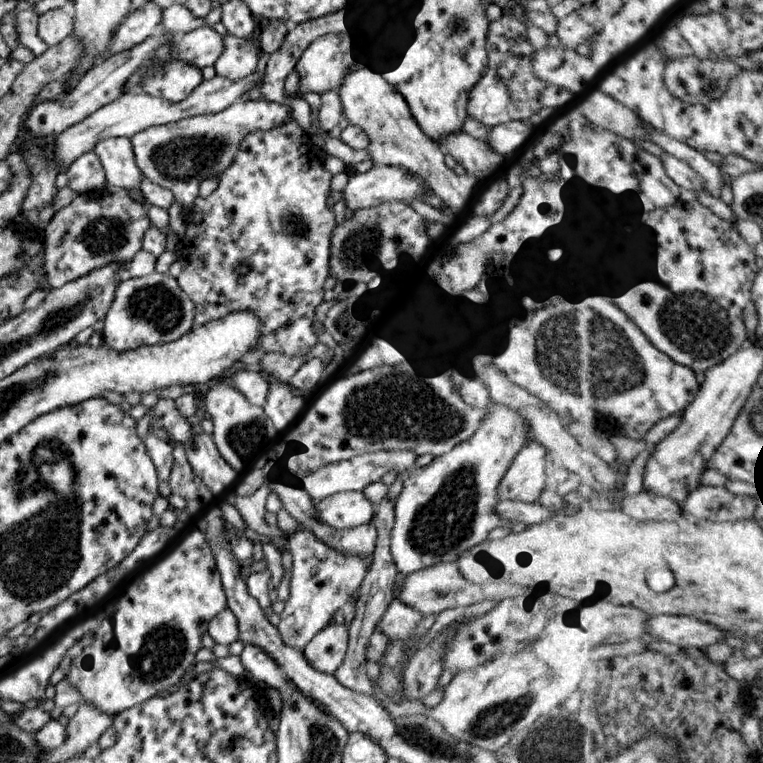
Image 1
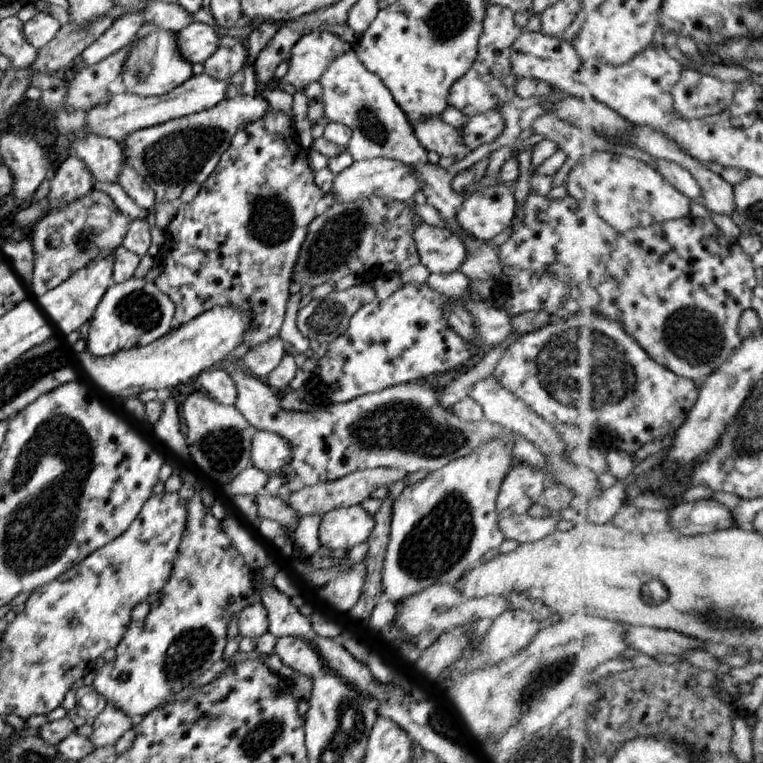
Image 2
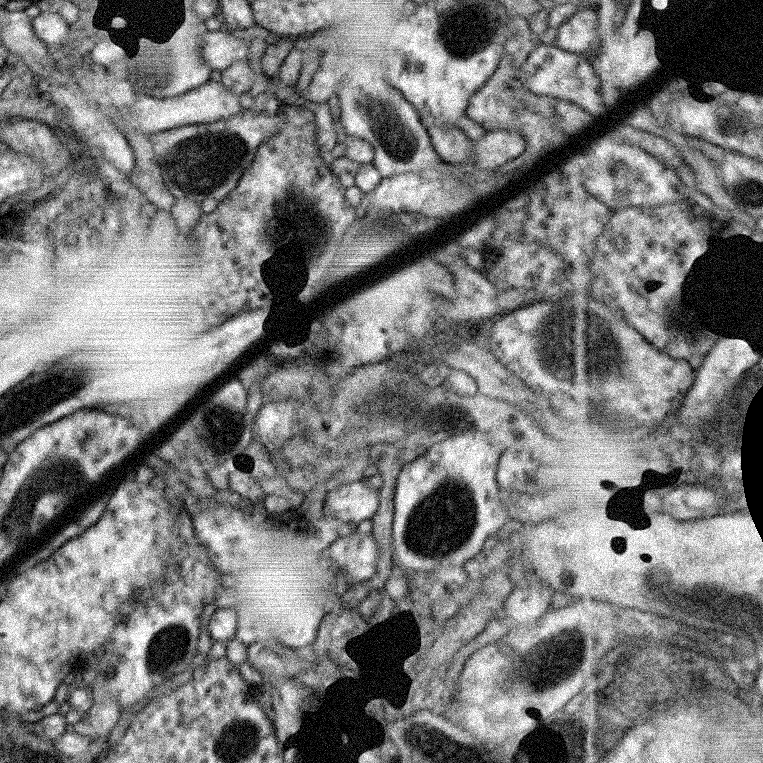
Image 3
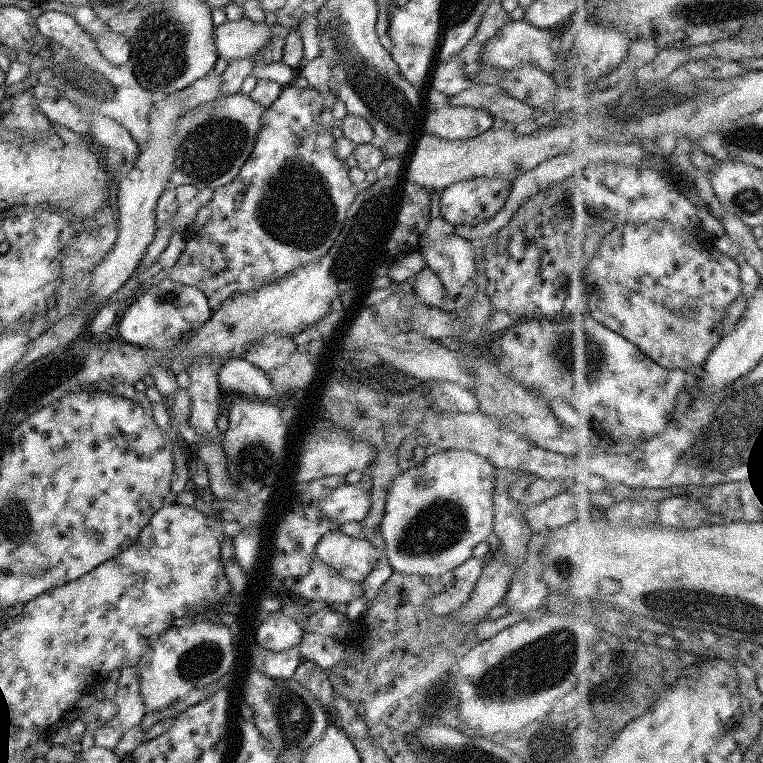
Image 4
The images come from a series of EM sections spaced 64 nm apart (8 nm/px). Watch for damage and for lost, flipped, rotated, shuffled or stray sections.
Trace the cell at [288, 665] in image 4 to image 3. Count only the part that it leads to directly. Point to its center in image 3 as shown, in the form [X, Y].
[274, 661]

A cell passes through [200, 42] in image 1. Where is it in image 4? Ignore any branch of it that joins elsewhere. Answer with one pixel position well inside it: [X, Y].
[242, 39]

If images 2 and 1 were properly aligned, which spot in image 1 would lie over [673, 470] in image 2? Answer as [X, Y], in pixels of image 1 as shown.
[675, 457]

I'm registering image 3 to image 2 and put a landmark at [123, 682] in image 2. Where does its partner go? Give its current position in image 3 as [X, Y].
[111, 677]

